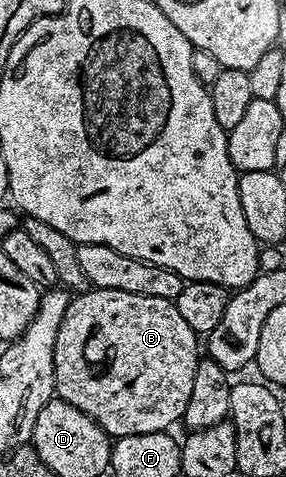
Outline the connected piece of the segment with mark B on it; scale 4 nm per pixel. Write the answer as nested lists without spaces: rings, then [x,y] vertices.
[[[89,288],[77,293],[69,301],[66,316],[62,316],[62,324],[58,328],[58,340],[54,340],[54,380],[56,381],[55,397],[61,398],[66,404],[74,404],[86,416],[94,419],[101,428],[113,439],[122,436],[134,436],[146,432],[167,431],[168,426],[179,423],[186,412],[186,404],[190,400],[190,388],[194,385],[194,372],[202,357],[202,346],[198,343],[198,335],[186,324],[186,320],[178,312],[175,301],[171,298],[158,296],[134,296],[134,292],[118,292],[117,290],[98,290]]]

